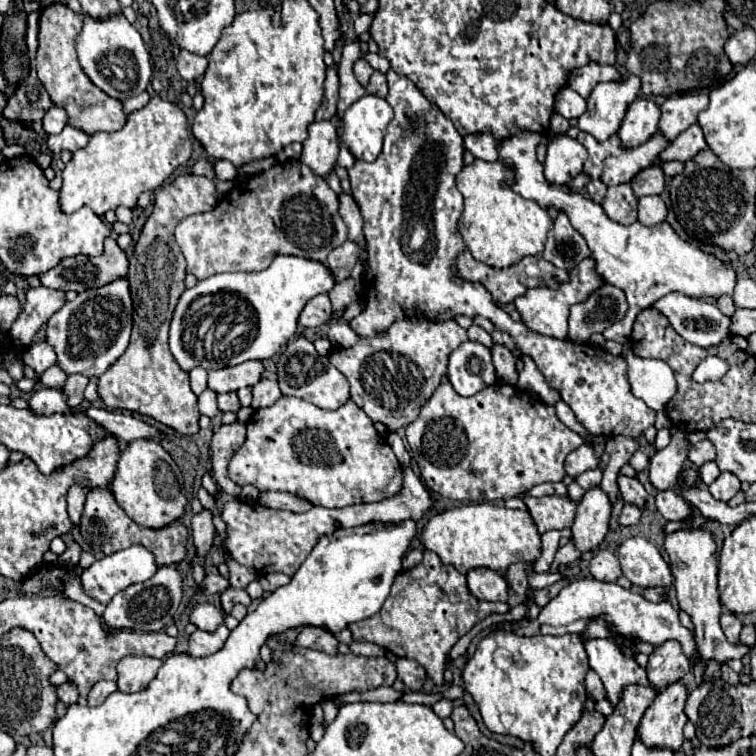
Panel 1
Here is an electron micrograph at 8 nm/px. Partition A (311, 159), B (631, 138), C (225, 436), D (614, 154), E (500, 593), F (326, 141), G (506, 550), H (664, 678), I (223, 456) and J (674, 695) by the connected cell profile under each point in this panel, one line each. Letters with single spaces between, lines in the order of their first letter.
A F
B
C I
D
E
G
H
J

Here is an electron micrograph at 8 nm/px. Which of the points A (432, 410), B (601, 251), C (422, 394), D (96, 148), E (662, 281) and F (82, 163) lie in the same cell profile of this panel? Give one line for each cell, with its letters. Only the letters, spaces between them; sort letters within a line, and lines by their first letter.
A
B E
C
D F

